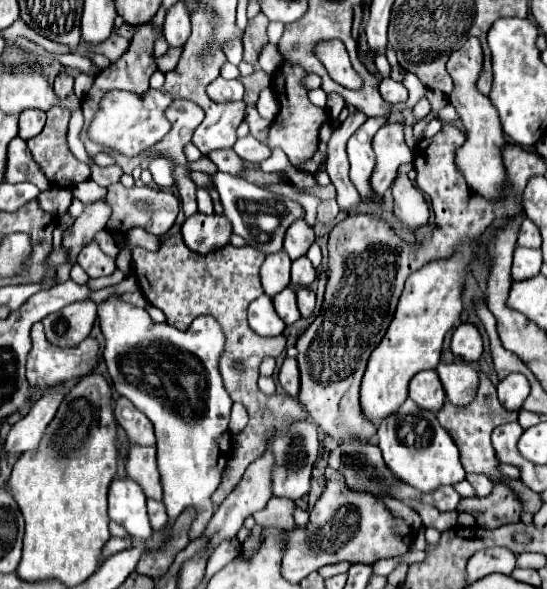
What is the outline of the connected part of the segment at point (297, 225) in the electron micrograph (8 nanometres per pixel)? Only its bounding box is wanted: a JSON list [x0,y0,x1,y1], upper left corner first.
[284,219,314,259]

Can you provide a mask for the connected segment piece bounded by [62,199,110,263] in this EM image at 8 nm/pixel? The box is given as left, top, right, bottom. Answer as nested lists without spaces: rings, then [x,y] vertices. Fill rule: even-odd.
[[[104,199],[94,201],[94,203],[84,207],[82,215],[74,221],[74,225],[70,229],[70,235],[66,235],[62,241],[62,245],[66,249],[70,249],[70,261],[72,263],[76,263],[78,251],[86,243],[90,243],[98,231],[102,231],[106,227],[108,219],[110,219],[110,205]]]

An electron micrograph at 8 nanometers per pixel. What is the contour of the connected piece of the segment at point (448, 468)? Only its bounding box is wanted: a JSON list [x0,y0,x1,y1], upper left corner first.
[378,399,466,491]

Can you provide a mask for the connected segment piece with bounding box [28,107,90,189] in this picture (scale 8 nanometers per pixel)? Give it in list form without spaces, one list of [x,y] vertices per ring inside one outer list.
[[[52,107],[48,113],[48,119],[46,119],[46,125],[42,129],[40,135],[32,137],[28,141],[28,147],[34,155],[34,159],[38,161],[38,165],[42,167],[42,171],[46,173],[48,181],[52,185],[60,185],[60,187],[68,187],[72,189],[74,185],[82,183],[82,181],[88,181],[90,179],[90,169],[86,163],[80,163],[72,151],[68,149],[68,143],[66,143],[66,131],[68,131],[68,119],[70,119],[70,111],[62,109],[62,107]]]

